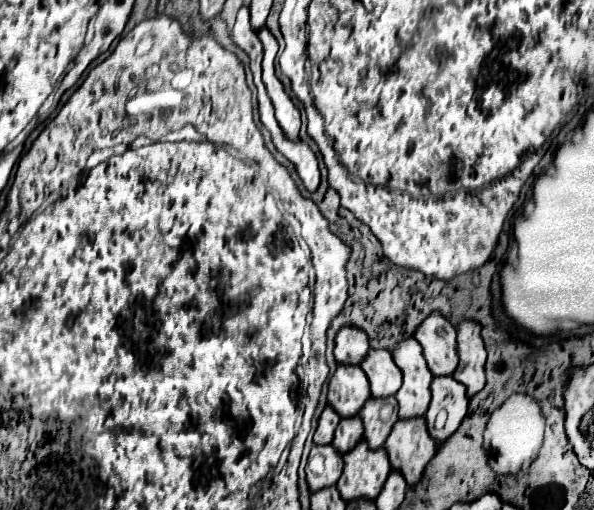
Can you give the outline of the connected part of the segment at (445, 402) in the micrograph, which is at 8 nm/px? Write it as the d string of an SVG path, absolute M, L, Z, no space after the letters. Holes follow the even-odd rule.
M440 376L432 380L432 402L426 412L426 426L428 426L428 434L438 444L448 440L458 430L460 422L466 416L466 410L468 410L468 396L466 396L466 388L460 386L460 382L456 382L452 376ZM440 410L446 410L448 420L444 428L438 430L434 422Z

